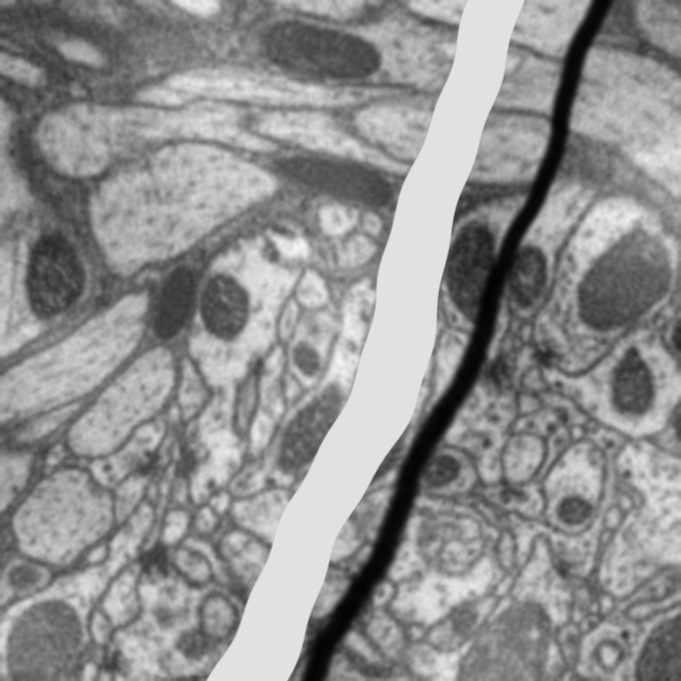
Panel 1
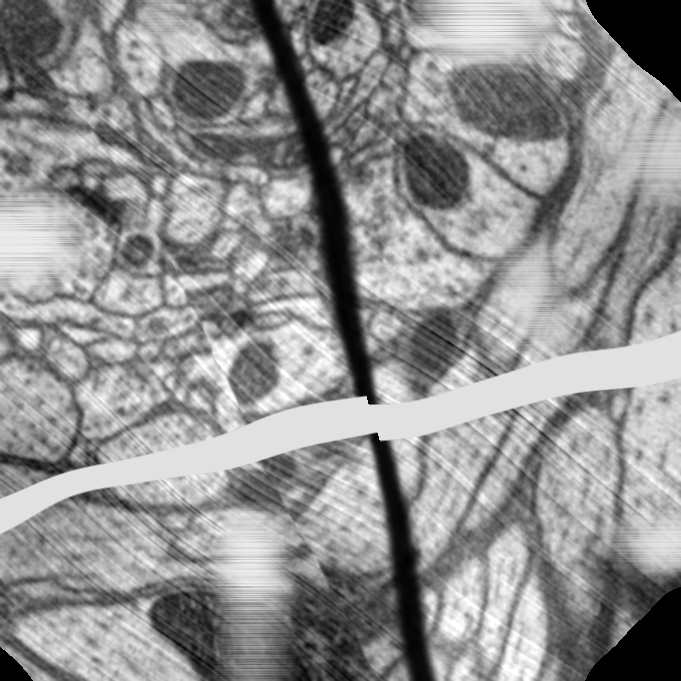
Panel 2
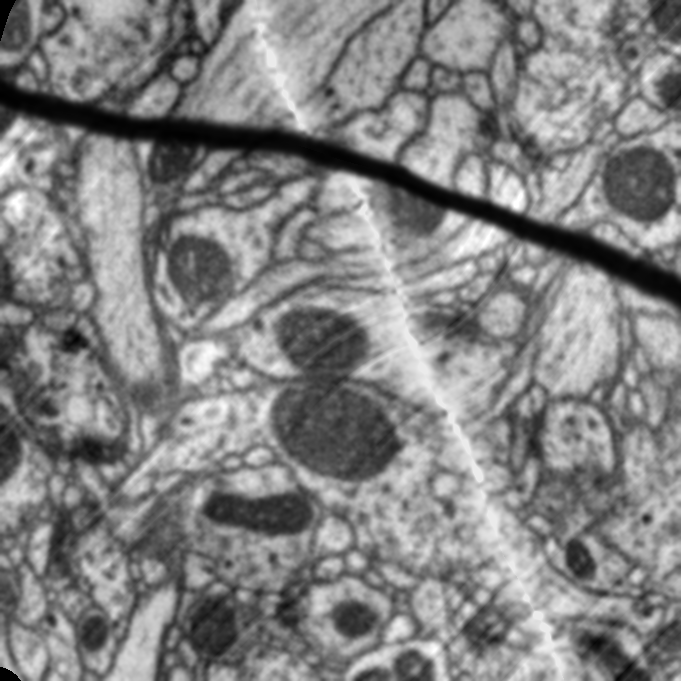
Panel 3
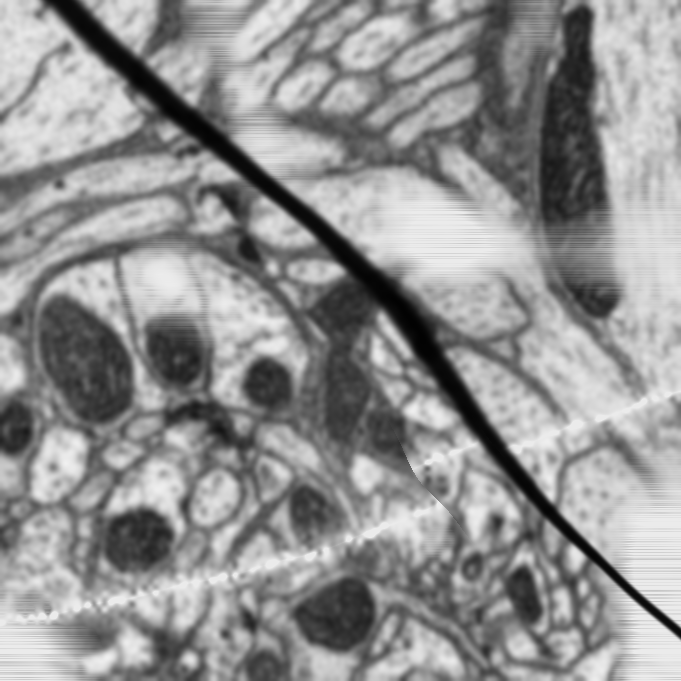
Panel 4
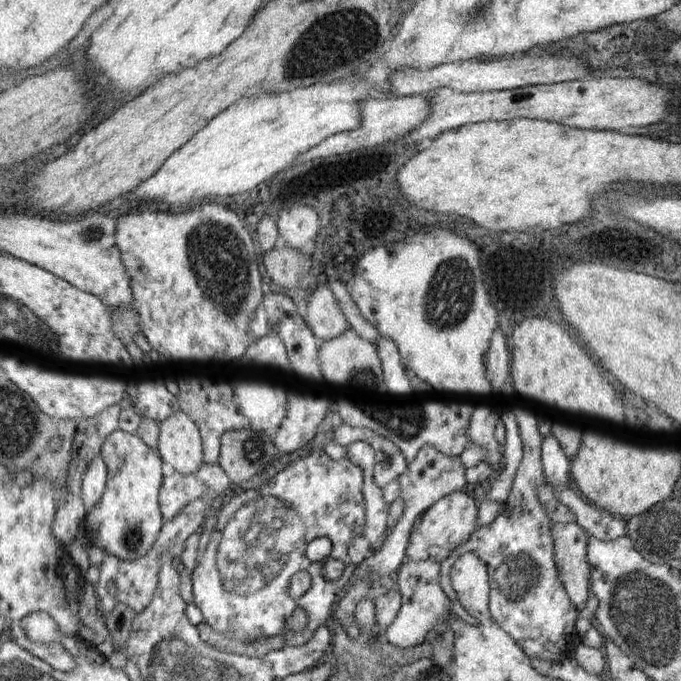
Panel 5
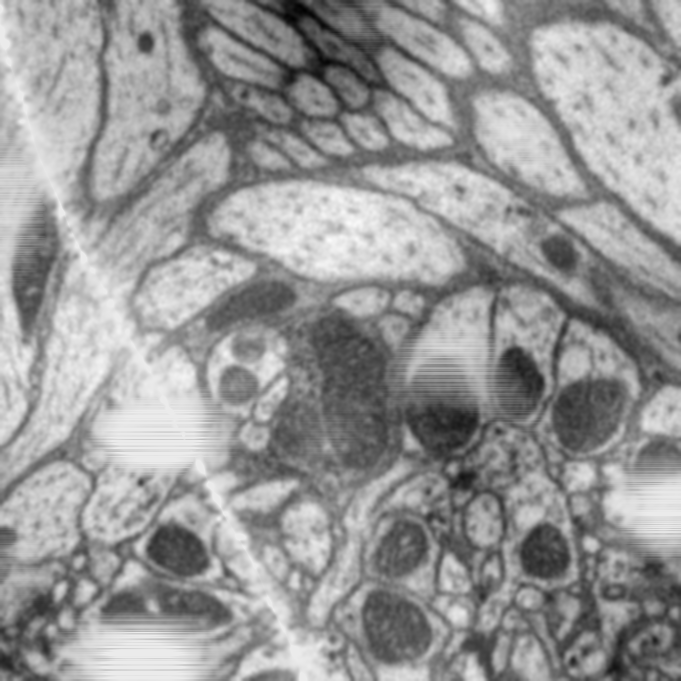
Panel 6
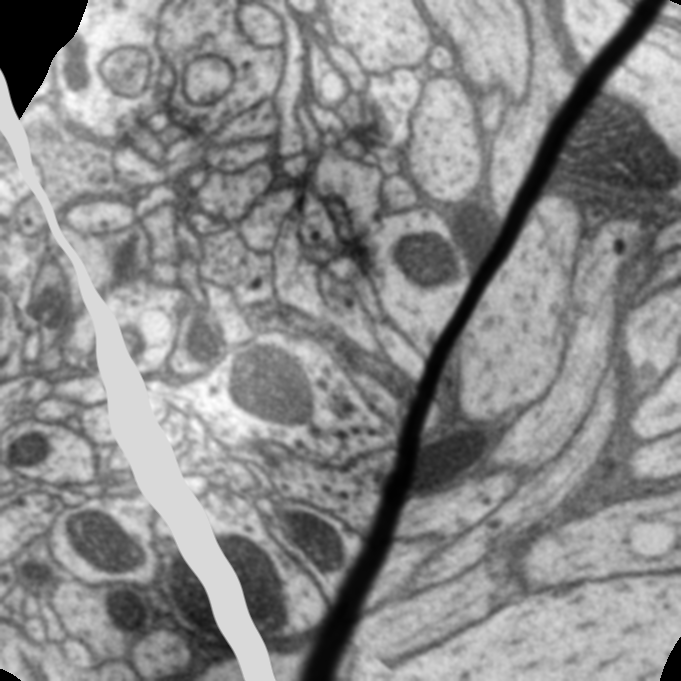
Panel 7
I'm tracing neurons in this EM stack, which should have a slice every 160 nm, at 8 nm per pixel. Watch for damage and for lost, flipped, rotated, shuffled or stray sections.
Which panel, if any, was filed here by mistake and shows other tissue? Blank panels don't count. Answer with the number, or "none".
3

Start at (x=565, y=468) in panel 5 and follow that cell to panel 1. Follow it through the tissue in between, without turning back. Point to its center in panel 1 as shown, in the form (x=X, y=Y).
(x=37, y=636)

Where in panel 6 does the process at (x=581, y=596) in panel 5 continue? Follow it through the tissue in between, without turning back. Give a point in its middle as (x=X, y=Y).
(x=147, y=613)

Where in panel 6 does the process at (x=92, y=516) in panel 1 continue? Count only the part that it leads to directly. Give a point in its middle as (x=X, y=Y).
(x=32, y=524)

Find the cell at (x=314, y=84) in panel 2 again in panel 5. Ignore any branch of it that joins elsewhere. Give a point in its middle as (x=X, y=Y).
(x=181, y=442)

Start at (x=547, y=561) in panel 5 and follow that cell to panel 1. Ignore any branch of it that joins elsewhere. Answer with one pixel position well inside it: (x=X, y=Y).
(x=166, y=603)

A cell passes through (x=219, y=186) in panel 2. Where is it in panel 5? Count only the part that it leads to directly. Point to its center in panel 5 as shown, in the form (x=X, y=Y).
(x=448, y=525)

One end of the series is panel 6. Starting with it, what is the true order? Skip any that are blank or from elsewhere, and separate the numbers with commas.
6, 4, 2, 7, 1, 5

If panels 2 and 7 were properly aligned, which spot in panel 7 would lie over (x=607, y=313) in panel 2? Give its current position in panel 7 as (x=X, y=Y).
(x=396, y=619)

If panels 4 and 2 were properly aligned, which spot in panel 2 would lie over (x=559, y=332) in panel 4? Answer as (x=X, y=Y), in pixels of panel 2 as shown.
(x=172, y=557)

